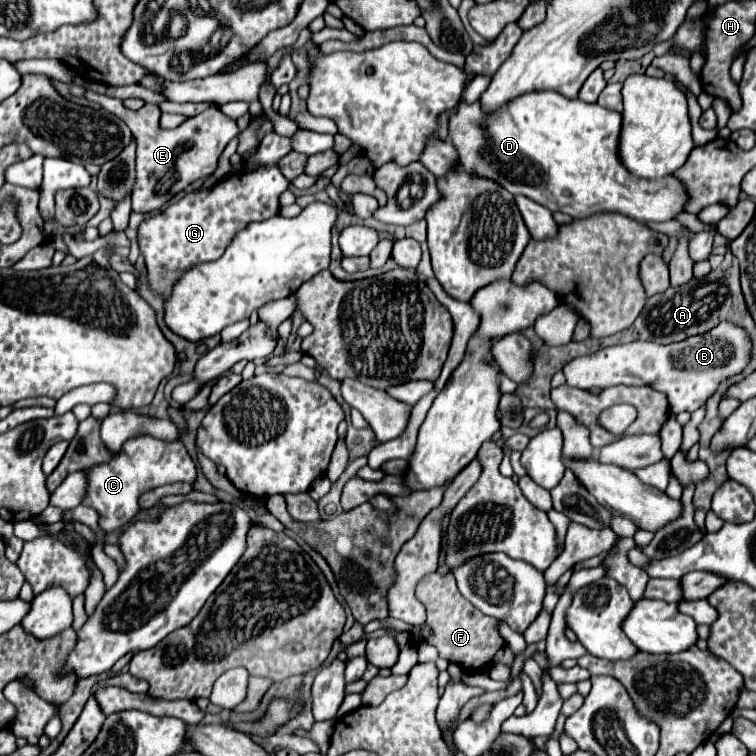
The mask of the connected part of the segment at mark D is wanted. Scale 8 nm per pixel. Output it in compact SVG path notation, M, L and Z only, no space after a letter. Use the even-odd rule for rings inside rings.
M544 90L544 92L530 92L530 94L524 94L512 102L508 102L504 108L500 108L496 114L492 116L486 116L482 110L480 110L480 104L460 104L460 110L450 118L450 138L452 138L452 144L456 146L458 154L460 154L460 162L464 164L464 168L468 168L468 172L480 172L480 176L486 176L486 178L492 178L496 180L498 184L502 184L506 190L510 190L512 194L522 194L542 206L546 206L550 212L564 212L572 218L588 218L588 216L596 216L600 212L618 212L618 214L624 214L632 220L638 220L638 222L668 222L668 220L674 220L678 214L682 214L686 210L686 204L690 202L690 198L686 196L688 190L684 188L684 182L678 180L674 174L668 174L664 178L658 178L658 180L646 180L646 178L636 178L632 176L622 160L620 160L620 152L618 152L618 138L620 138L620 128L622 128L622 114L620 112L614 112L614 110L608 110L608 108L602 108L598 104L584 104L582 100L574 98L564 98L562 94L558 92L552 92L552 90Z

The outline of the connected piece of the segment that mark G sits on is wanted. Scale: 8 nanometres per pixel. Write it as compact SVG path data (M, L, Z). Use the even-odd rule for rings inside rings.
M268 132L254 154L246 160L258 168L234 172L220 180L212 188L196 188L188 192L178 202L166 206L162 212L156 212L144 218L138 226L138 246L146 262L146 280L150 290L166 300L172 294L174 284L200 262L218 260L224 254L224 248L232 242L232 236L246 228L250 222L260 222L278 216L280 212L280 194L288 190L290 180L280 172L278 162L292 152L292 138Z

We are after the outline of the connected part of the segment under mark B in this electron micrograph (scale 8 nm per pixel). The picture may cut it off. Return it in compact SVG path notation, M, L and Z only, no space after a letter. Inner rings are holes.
M722 322L712 332L702 336L692 336L676 344L654 344L654 342L630 342L600 348L592 356L574 358L564 366L566 384L582 390L608 388L616 384L650 384L652 388L666 392L670 402L670 412L680 414L684 410L694 412L700 408L718 388L720 380L738 374L748 362L750 342L748 334L730 322Z

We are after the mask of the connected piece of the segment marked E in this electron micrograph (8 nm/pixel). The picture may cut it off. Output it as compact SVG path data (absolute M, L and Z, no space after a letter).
M90 90L86 92L86 98L98 102L102 108L124 120L132 130L132 136L136 136L136 186L132 192L134 212L158 210L186 186L210 176L216 170L226 144L238 134L236 120L224 116L218 108L208 108L198 116L186 118L180 126L164 130L160 128L162 110L156 104L144 104L140 110L130 110L122 100L94 94Z

